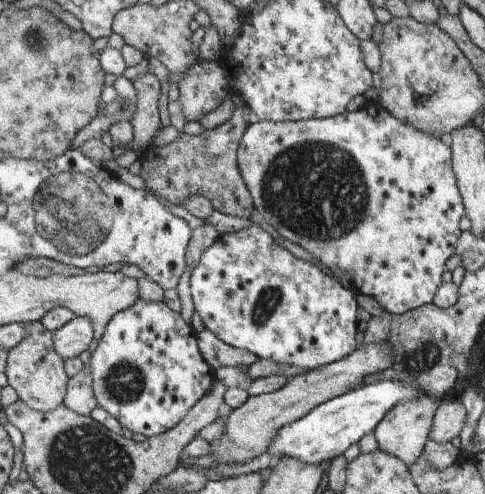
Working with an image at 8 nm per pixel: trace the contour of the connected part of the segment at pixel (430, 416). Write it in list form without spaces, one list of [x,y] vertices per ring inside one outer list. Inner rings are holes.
[[[424,393],[420,398],[412,398],[412,400],[398,403],[374,429],[378,448],[400,457],[408,466],[414,464],[423,454],[426,442],[428,442],[440,401],[438,398]]]

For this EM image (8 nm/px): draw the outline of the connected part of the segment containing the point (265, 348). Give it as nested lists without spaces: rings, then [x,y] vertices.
[[[252,223],[246,230],[221,235],[217,242],[205,252],[204,258],[194,268],[190,278],[194,308],[200,314],[205,328],[211,330],[226,344],[247,350],[248,352],[254,352],[258,359],[268,358],[268,360],[274,360],[274,362],[288,362],[288,364],[301,367],[302,369],[317,369],[351,355],[356,350],[356,346],[360,344],[360,342],[356,342],[356,310],[358,310],[358,304],[356,304],[354,292],[350,292],[344,286],[340,286],[338,280],[332,278],[331,272],[323,272],[318,266],[314,266],[314,264],[306,262],[306,260],[300,259],[294,256],[294,254],[290,254],[286,248],[280,246],[274,239],[268,232],[264,232],[262,228]]]

